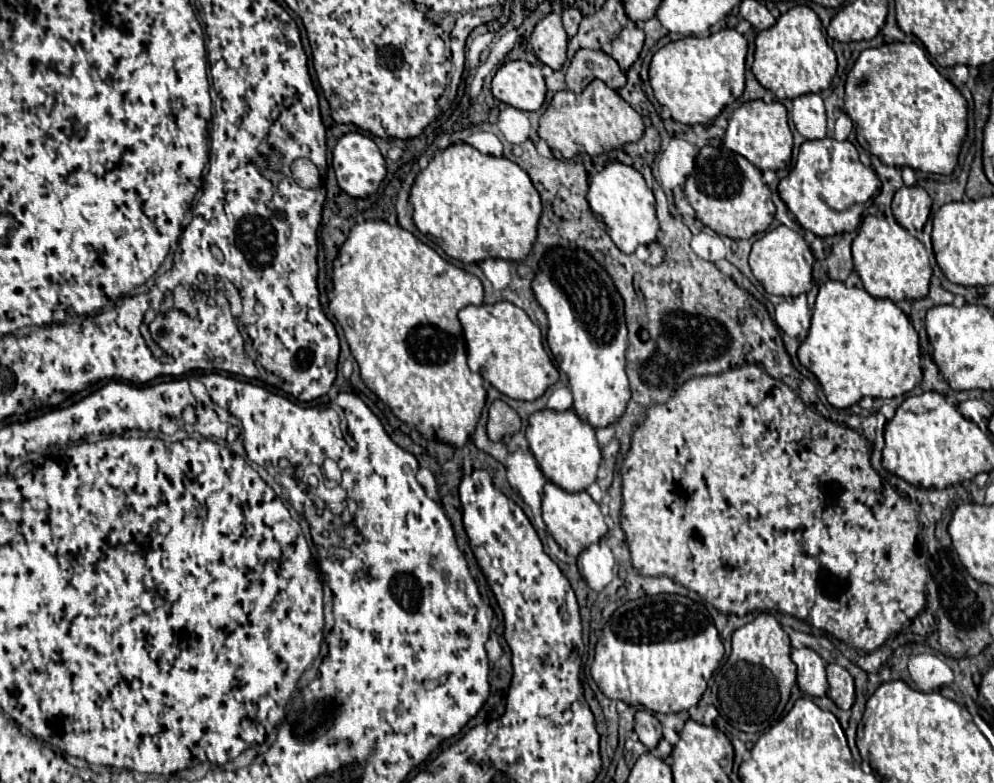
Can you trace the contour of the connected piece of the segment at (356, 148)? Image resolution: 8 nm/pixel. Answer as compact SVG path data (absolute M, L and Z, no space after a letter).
M359 131L353 133L345 133L341 139L337 139L337 145L333 149L333 171L337 177L339 187L349 193L351 197L367 197L371 193L377 191L379 183L383 181L387 169L385 169L385 159L379 151L379 147L375 145L375 141Z

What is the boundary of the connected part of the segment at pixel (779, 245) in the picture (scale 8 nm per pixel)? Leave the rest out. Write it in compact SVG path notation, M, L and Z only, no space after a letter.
M779 225L773 231L763 233L749 253L749 267L755 279L765 287L767 293L783 295L783 297L797 297L811 289L811 269L815 257L811 255L809 245L805 243L803 235L795 233L793 229Z

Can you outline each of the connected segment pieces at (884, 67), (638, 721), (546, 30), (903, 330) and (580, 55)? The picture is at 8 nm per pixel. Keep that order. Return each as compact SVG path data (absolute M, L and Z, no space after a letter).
M889 43L889 45L881 45L877 49L865 49L857 63L853 65L853 69L849 71L847 75L847 81L845 81L845 113L851 117L853 121L853 127L855 127L855 133L857 133L857 141L863 145L863 139L869 147L869 151L879 157L883 163L887 165L893 165L893 167L911 167L911 169L917 169L917 171L923 171L923 173L939 173L939 175L951 175L951 171L955 169L957 165L957 153L959 153L959 147L967 135L967 103L965 103L965 97L933 67L933 63L929 61L927 53L923 47L919 47L917 43Z
M637 711L635 713L635 733L639 735L639 741L651 751L657 747L661 739L661 723L649 711Z
M549 13L541 19L533 29L533 49L535 55L543 65L551 69L561 69L565 63L565 49L567 49L567 33L561 23L559 13Z
M827 281L819 287L811 329L805 341L799 345L797 355L801 365L805 365L817 377L827 401L835 409L847 409L861 397L901 397L913 391L923 378L919 335L909 317L891 299L875 299L865 289L845 287L841 281Z
M579 49L565 73L567 89L571 89L573 93L581 93L583 87L587 87L587 83L591 83L593 79L605 81L611 89L621 89L627 83L625 73L619 69L613 57L603 51Z

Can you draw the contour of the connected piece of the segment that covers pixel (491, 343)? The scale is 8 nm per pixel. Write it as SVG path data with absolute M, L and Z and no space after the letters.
M509 301L467 305L459 311L463 337L467 343L467 363L471 371L481 373L497 391L511 399L533 401L545 393L547 387L555 385L559 373L549 359L541 329L527 317L527 313Z

